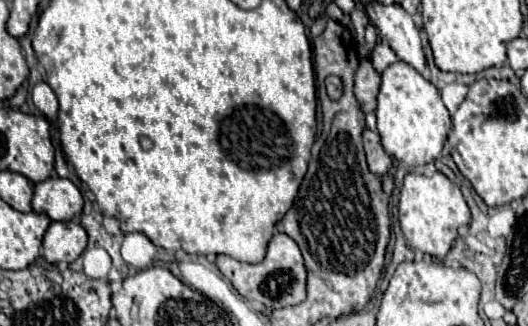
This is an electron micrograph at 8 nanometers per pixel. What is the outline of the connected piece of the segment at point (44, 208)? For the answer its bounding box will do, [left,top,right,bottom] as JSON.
[32,177,82,221]

